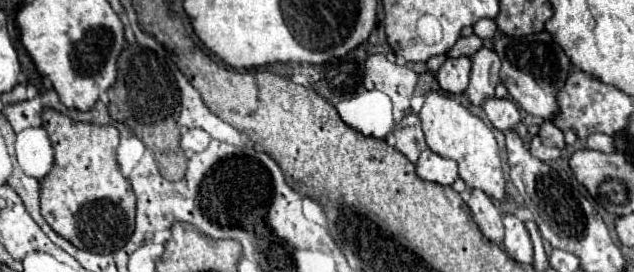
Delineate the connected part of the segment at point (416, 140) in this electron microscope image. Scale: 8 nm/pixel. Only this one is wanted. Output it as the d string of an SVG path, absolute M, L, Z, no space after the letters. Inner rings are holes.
M408 111L402 117L402 121L396 125L396 129L392 133L392 139L394 139L394 147L408 161L416 163L420 151L424 151L424 147L426 147L426 141L424 141L422 129L420 129L420 117L418 117L418 113Z

